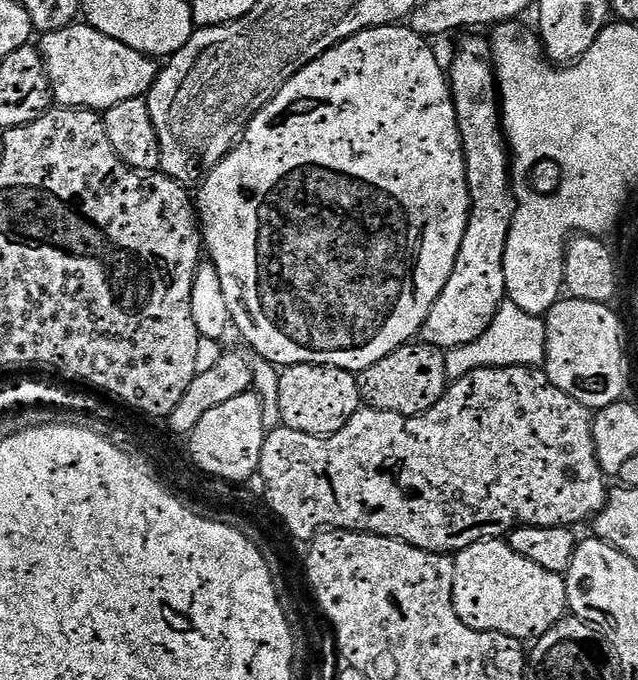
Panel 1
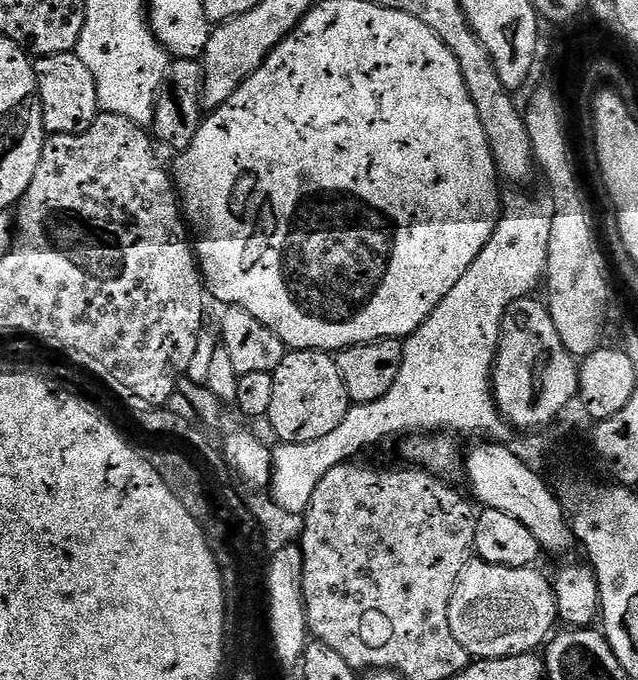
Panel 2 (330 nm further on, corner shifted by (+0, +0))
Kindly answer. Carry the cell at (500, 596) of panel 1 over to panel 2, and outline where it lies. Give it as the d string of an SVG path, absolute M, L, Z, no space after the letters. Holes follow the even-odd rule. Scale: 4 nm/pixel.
M479 558L471 562L458 574L458 582L454 586L454 594L450 598L448 617L450 630L454 638L465 650L469 657L476 660L493 660L507 656L526 655L535 653L553 635L558 624L556 615L556 595L552 589L552 580L539 572L539 567L511 568L498 566Z

